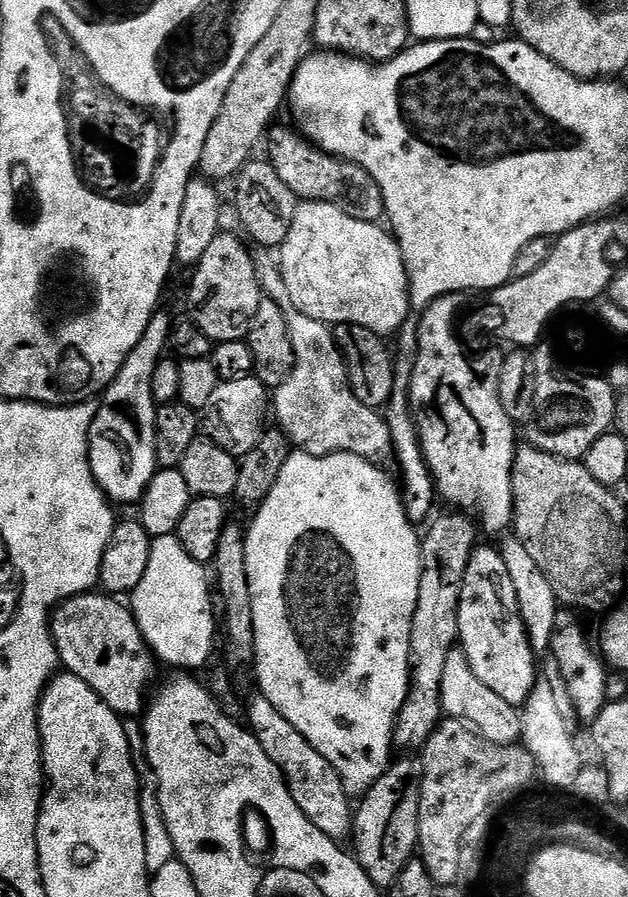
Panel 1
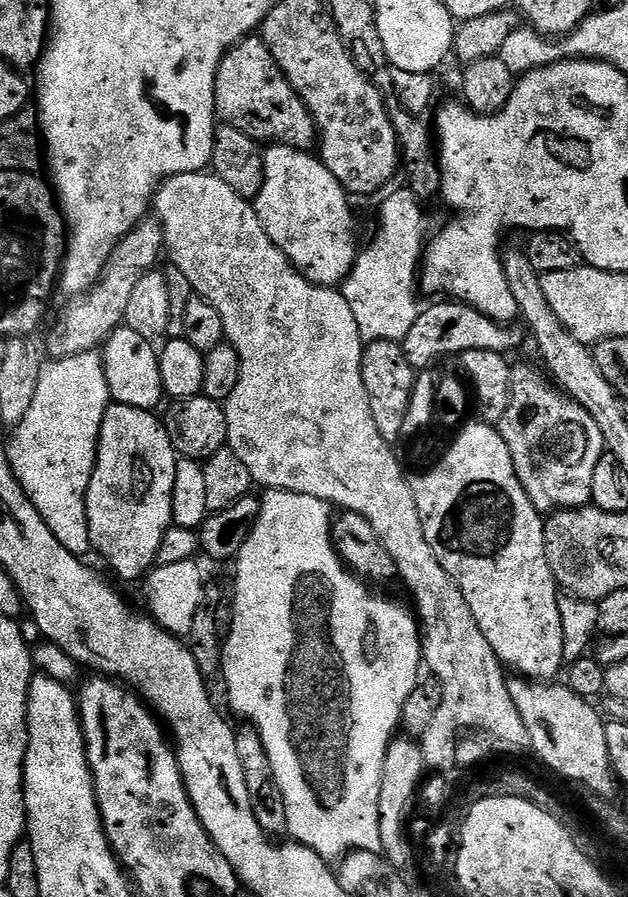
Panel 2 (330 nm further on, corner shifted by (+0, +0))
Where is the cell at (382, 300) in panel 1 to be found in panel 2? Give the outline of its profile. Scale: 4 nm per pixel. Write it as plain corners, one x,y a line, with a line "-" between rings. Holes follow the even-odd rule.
274,144
263,149
264,181
262,190
256,195
254,207
258,222
266,230
270,242
278,246
293,266
311,282
323,288
340,286
350,274
356,262
356,224
352,221
352,208
348,205
349,193
326,170
326,166
311,151
291,148
285,144

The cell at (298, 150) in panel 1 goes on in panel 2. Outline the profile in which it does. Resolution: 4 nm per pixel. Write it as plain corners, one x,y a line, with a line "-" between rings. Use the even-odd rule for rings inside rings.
253,34
241,40
224,53
214,82
214,102
217,117
234,130
242,130
242,134
251,140
305,150
317,143
314,118
282,74
278,62
274,62
266,42
259,35

